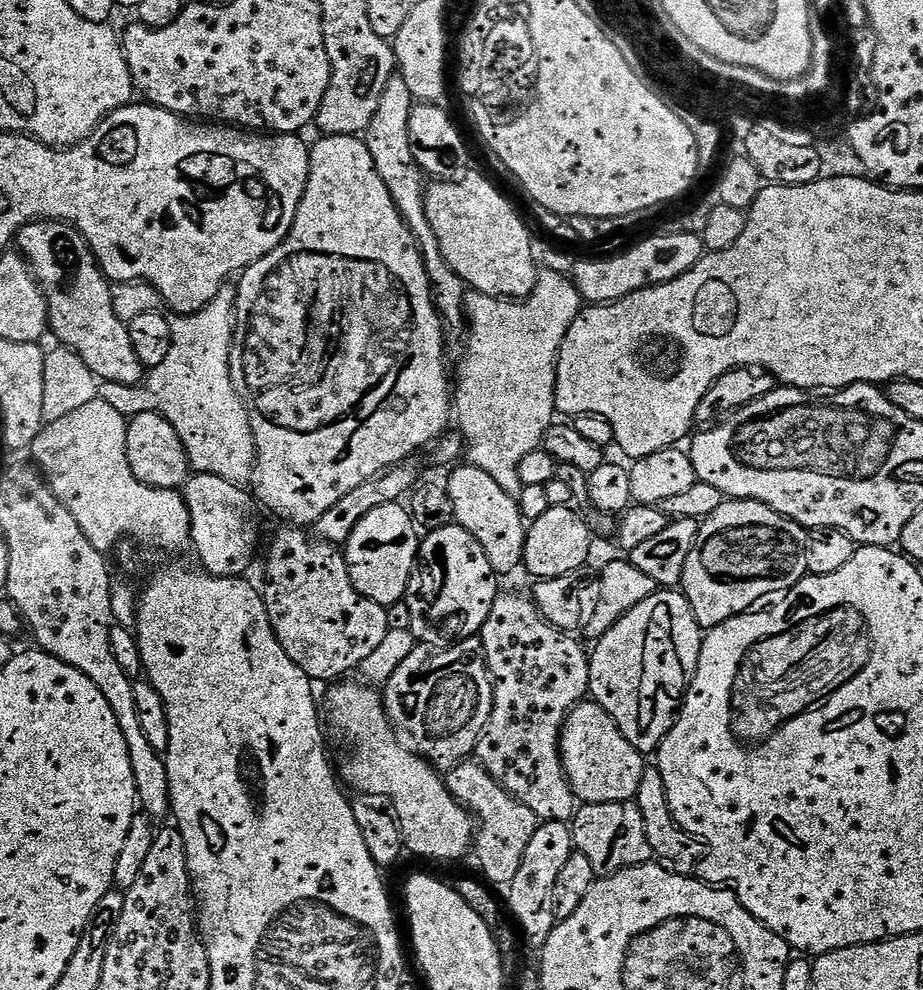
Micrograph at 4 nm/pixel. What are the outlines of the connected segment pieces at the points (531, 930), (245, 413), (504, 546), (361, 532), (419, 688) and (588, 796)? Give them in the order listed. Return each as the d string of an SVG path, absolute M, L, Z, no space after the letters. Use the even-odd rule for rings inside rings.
M553 820L541 823L537 827L534 838L530 838L530 846L526 846L526 854L522 858L522 866L518 870L518 874L514 874L511 884L507 885L507 907L522 933L523 939L525 936L529 946L536 948L535 950L543 949L550 934L556 929L558 874L562 874L562 866L566 866L566 862L570 862L573 851L572 829L567 823Z
M232 286L221 288L220 293L193 316L176 316L172 320L170 354L166 354L162 366L151 369L150 380L152 376L156 396L160 399L159 411L164 413L170 426L178 430L178 438L182 438L189 465L197 473L214 474L244 486L251 481L256 469L256 443L252 433L252 412L245 397L243 400L236 393L236 384L232 381L232 323L235 320L236 292Z
M465 463L463 467L453 467L452 477L446 480L450 500L454 502L455 523L478 538L482 550L486 550L493 573L512 572L516 567L519 569L524 562L529 525L520 513L517 497L506 494L506 490L502 490L502 486L486 474L486 470L478 470L470 463Z
M397 502L378 506L378 510L370 510L370 514L366 514L366 518L354 526L354 534L350 534L348 543L343 545L350 582L354 590L370 598L370 602L387 606L399 604L407 597L408 583L420 558L422 532L413 513L409 509L408 513L404 506Z
M464 638L453 644L456 644L453 648L444 648L441 652L414 649L393 670L388 685L382 688L388 719L407 737L419 755L440 770L454 768L461 760L467 760L475 753L476 743L483 736L484 727L492 713L492 678L488 674L488 663L484 661L479 639Z
M581 702L573 708L560 735L560 757L577 801L585 804L635 801L646 767L645 757L625 738L601 704Z

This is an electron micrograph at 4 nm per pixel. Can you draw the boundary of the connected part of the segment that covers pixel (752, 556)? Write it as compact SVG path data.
M725 499L724 504L718 506L718 510L714 510L714 514L710 514L701 523L694 550L690 550L690 558L686 558L682 591L701 629L717 628L722 622L755 609L759 600L783 594L804 579L808 575L809 535L809 529L778 514L762 502Z

